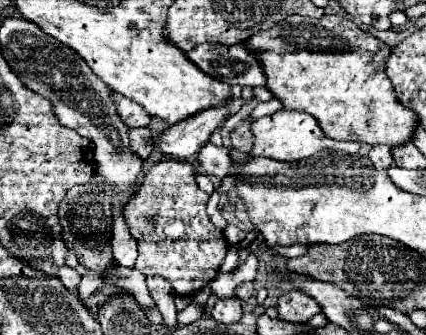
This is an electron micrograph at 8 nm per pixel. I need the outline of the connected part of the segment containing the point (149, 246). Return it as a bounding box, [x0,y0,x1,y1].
[125,159,227,297]

